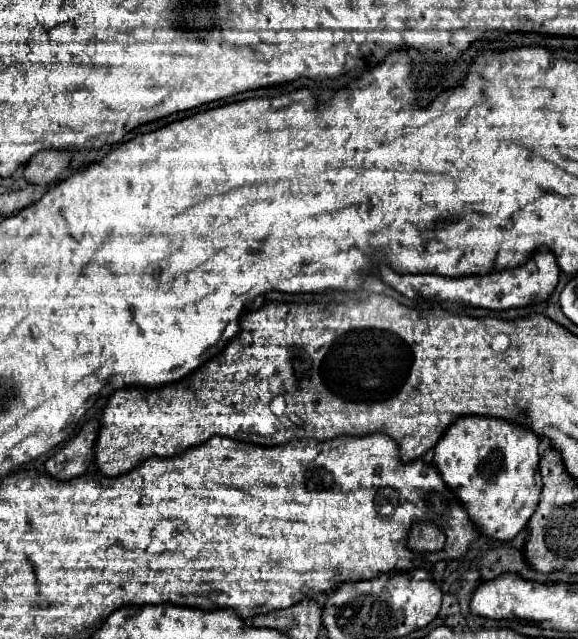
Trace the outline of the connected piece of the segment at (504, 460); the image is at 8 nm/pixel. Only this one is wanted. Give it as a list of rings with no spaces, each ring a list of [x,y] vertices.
[[[463,416],[457,424],[447,428],[447,434],[437,442],[433,464],[439,470],[443,482],[467,508],[467,514],[481,536],[489,540],[511,540],[515,538],[529,522],[531,514],[537,508],[541,494],[541,476],[539,476],[539,438],[531,430],[511,424],[499,418],[487,416]]]

